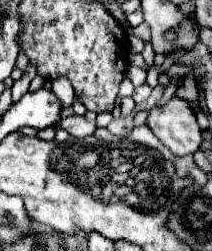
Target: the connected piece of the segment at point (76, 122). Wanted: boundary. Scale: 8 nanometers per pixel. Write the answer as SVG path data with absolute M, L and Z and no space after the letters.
M68 116L68 118L62 118L60 122L60 128L64 128L68 134L76 136L76 138L84 138L84 136L90 136L96 132L96 122L88 122L84 116Z

